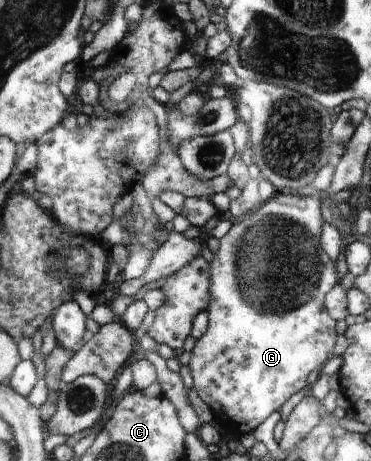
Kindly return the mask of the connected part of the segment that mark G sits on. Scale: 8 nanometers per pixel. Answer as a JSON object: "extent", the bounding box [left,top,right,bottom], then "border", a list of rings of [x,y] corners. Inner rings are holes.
{"extent":[188,192,337,439],"border":[[[281,192],[276,193],[269,201],[263,202],[261,208],[234,220],[231,229],[219,239],[219,250],[215,252],[213,262],[211,262],[210,309],[207,310],[209,324],[205,334],[195,342],[188,367],[193,378],[195,392],[209,406],[211,420],[225,432],[226,437],[230,435],[239,439],[244,434],[252,433],[265,418],[269,418],[273,412],[279,411],[289,396],[303,390],[307,386],[307,376],[313,370],[319,370],[329,360],[329,356],[333,352],[333,344],[337,340],[335,319],[327,314],[325,298],[337,284],[337,274],[335,274],[335,264],[331,262],[332,258],[323,250],[322,240],[319,240],[319,236],[322,236],[319,228],[323,228],[321,200],[319,198],[315,198],[313,193],[297,195],[291,192]]]}

